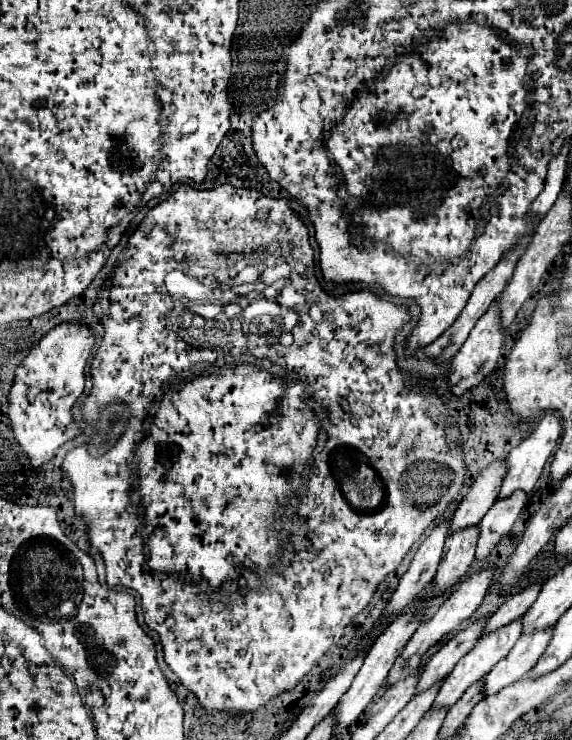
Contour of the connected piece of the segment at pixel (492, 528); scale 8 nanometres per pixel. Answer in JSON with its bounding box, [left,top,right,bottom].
[475,490,527,560]

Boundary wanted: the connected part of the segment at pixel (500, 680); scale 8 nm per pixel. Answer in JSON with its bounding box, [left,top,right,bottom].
[485,628,553,694]

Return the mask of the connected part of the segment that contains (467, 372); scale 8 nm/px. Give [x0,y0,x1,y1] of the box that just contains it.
[447,302,503,398]

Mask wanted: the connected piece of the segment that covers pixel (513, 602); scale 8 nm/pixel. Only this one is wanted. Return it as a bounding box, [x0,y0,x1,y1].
[485,580,543,634]

